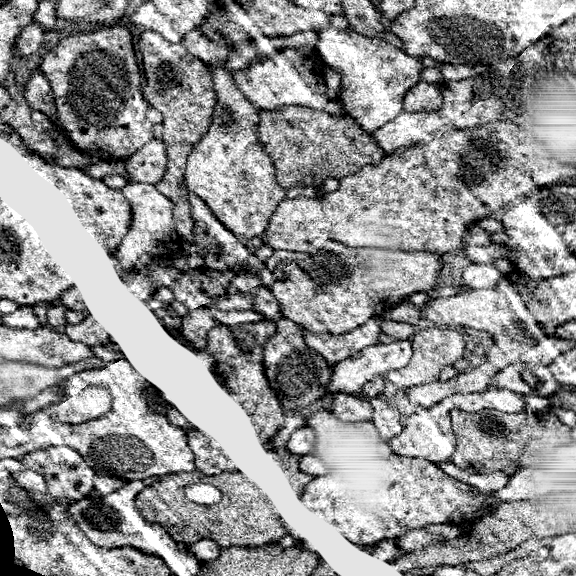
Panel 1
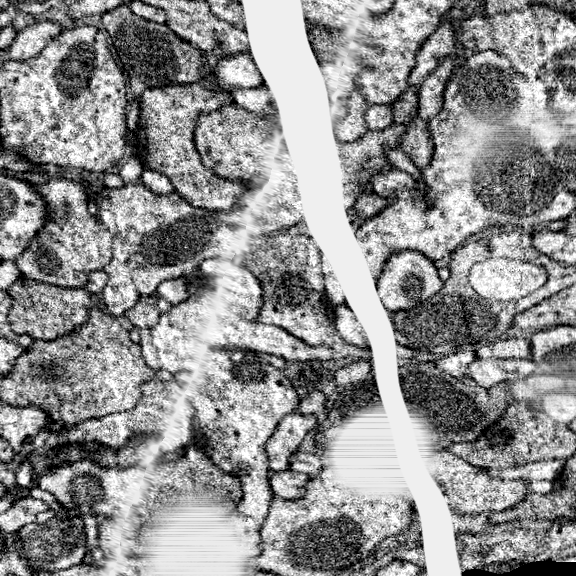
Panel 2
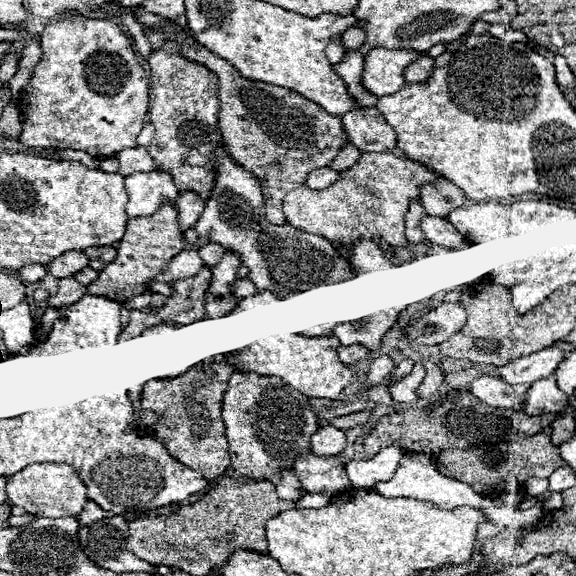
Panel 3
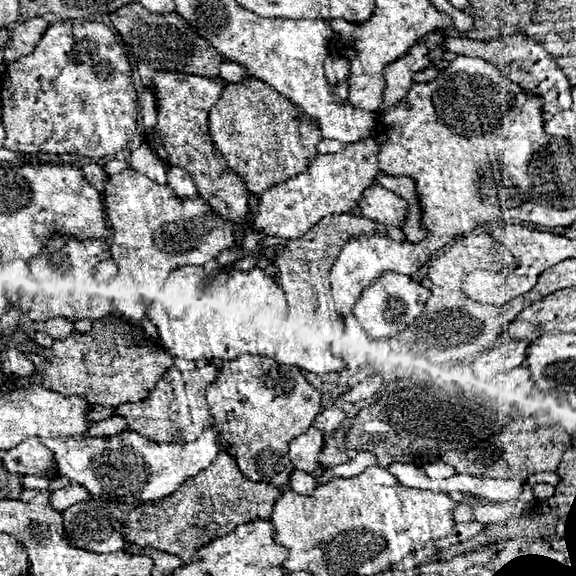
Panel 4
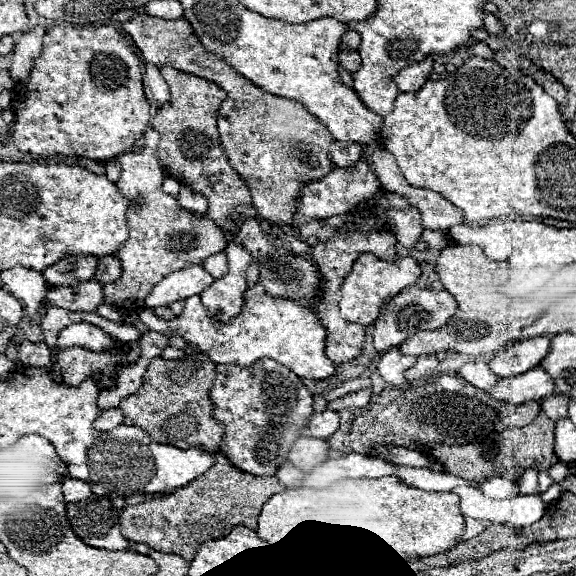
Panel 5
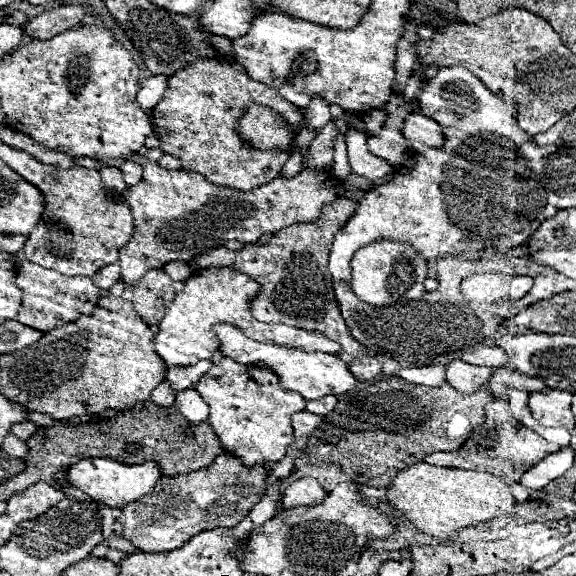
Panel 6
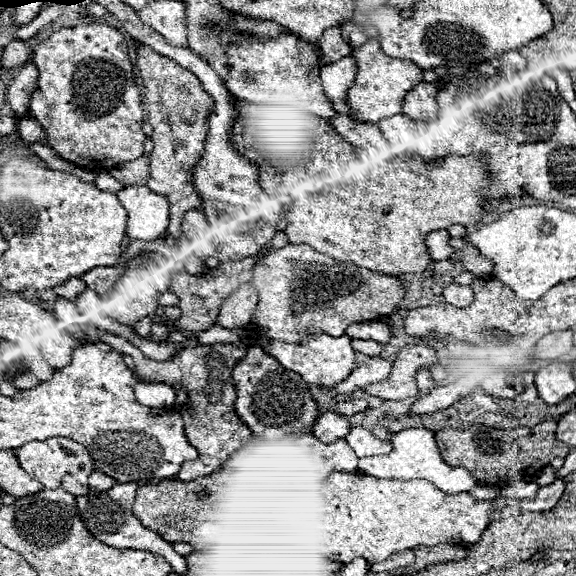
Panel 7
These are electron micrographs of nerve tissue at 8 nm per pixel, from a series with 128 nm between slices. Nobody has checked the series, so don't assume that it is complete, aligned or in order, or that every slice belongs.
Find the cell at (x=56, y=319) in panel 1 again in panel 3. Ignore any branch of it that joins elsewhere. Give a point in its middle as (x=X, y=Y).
(x=68, y=264)

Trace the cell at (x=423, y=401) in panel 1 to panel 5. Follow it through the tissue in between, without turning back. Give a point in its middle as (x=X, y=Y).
(x=485, y=317)

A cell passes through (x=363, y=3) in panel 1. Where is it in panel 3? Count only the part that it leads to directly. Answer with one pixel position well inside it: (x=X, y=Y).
(x=355, y=37)

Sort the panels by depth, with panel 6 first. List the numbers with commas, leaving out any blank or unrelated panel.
6, 2, 4, 5, 3, 7, 1

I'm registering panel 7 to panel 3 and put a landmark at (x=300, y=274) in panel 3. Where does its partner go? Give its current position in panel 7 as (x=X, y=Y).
(x=311, y=289)

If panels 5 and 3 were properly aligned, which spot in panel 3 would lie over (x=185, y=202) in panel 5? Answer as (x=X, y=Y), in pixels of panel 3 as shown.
(x=182, y=191)

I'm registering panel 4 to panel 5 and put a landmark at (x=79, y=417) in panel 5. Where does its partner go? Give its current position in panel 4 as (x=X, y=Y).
(x=86, y=418)

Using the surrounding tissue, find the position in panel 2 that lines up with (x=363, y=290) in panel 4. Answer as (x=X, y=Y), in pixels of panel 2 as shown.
(x=386, y=280)

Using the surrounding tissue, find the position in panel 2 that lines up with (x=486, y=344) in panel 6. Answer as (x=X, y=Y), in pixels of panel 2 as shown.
(x=494, y=335)

